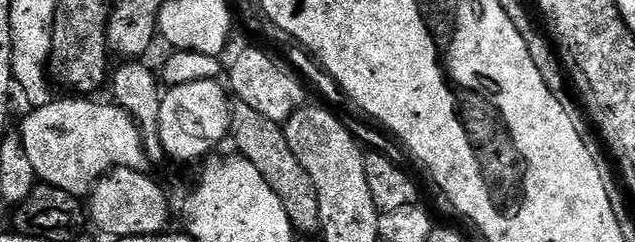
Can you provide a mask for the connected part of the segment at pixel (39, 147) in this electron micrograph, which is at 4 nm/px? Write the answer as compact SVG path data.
M53 99L45 107L31 109L23 121L21 136L23 150L29 155L29 163L33 163L36 178L44 185L52 185L66 193L82 198L90 194L95 184L103 178L103 174L112 169L146 170L147 153L143 150L143 137L134 118L117 104L98 105L95 99L75 99L79 101L59 101Z

